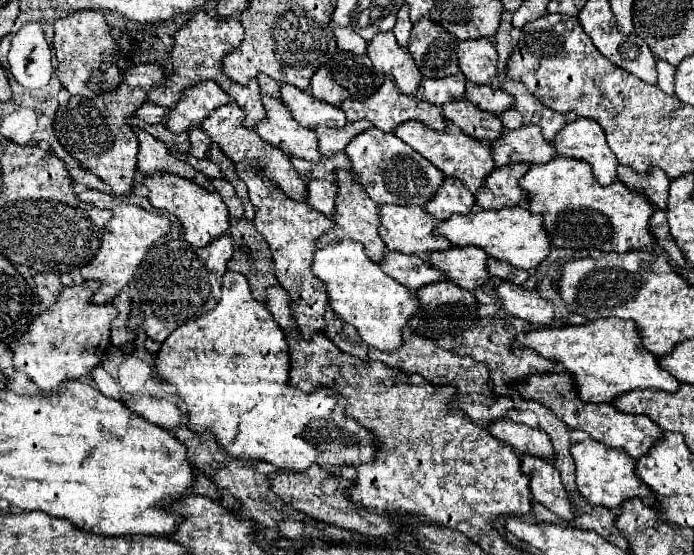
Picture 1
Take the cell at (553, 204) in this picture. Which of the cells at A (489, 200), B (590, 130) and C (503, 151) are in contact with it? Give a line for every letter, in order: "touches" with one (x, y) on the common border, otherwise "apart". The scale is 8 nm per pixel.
A: touches (521, 188)
B: touches (590, 168)
C: touches (543, 163)

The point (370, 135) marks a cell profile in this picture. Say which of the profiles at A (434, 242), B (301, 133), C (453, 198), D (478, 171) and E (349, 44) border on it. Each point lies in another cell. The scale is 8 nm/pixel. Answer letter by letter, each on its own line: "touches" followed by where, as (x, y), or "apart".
A: touches (401, 204)
B: apart
C: touches (435, 192)
D: touches (419, 153)
E: apart

